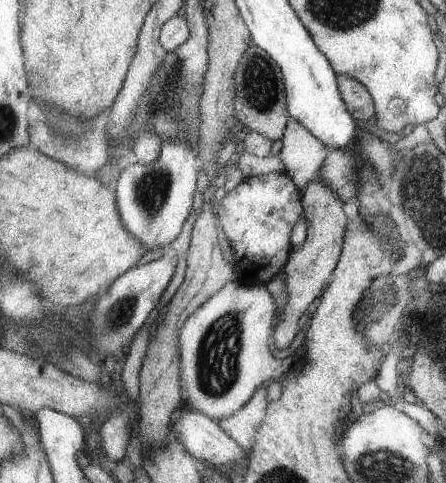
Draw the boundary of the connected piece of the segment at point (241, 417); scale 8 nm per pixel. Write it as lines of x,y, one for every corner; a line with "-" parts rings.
268,382
260,385
258,392
254,393
249,405
246,405
234,416
219,422
222,431
226,431
232,439
236,439
236,443
240,443
246,457
252,457
252,448
256,443
258,431
264,425
268,415
270,402
268,403
268,397
266,397
267,386

